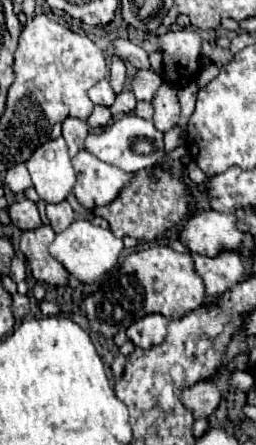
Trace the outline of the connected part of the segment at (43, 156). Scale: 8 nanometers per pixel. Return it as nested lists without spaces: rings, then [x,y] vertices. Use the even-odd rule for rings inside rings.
[[[63,137],[41,145],[31,155],[27,169],[31,173],[39,199],[45,203],[61,203],[73,191],[75,171]]]

